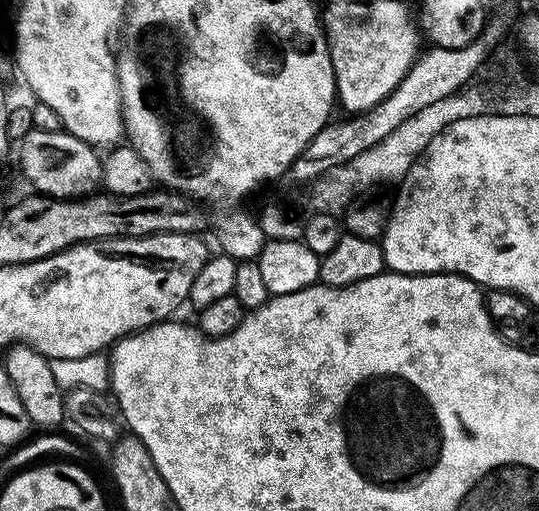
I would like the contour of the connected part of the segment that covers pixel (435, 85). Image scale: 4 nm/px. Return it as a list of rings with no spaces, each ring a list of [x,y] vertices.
[[[479,38],[464,47],[434,46],[428,49],[428,52],[423,51],[412,64],[410,71],[404,75],[402,82],[370,111],[357,113],[346,122],[336,123],[332,120],[325,124],[289,168],[289,178],[302,182],[301,184],[309,183],[328,172],[334,165],[344,164],[364,150],[384,141],[400,124],[404,124],[409,117],[423,108],[438,106],[442,101],[451,99],[483,69],[482,64],[487,63],[490,48],[488,50],[483,42],[484,40]]]

